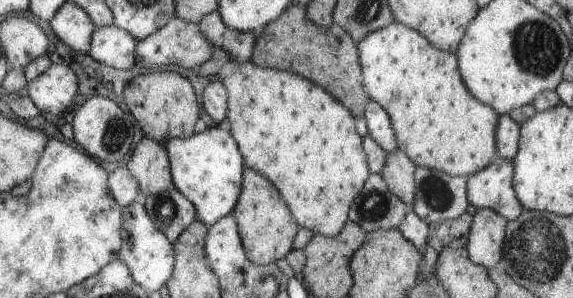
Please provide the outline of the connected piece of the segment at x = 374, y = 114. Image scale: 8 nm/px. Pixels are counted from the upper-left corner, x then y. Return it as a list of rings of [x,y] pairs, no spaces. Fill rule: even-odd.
[[[369,99],[363,117],[367,121],[369,136],[385,150],[386,154],[391,154],[399,148],[389,114],[385,112],[385,108],[381,104]]]

